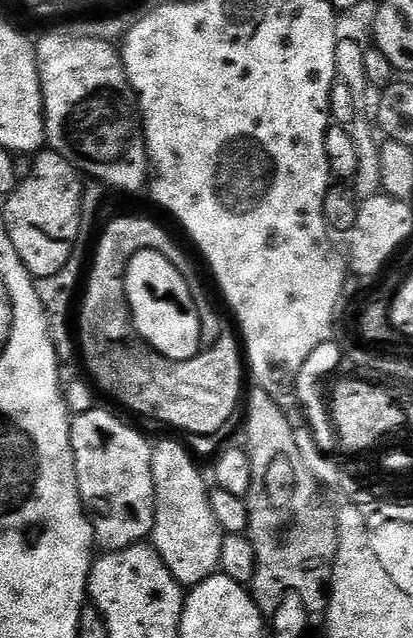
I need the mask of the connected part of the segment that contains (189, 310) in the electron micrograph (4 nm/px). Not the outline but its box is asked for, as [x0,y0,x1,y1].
[125,248,203,360]

